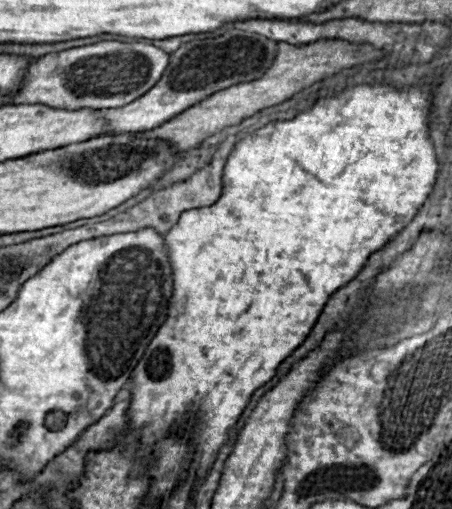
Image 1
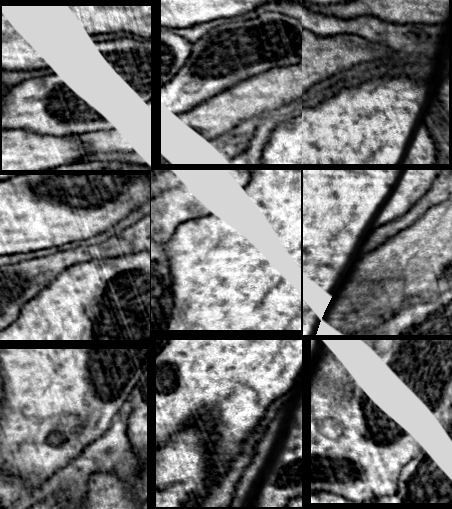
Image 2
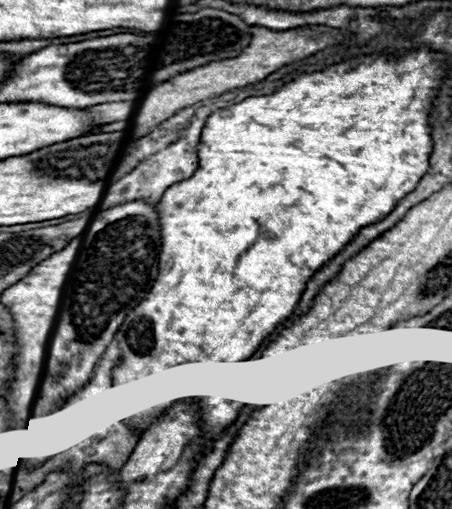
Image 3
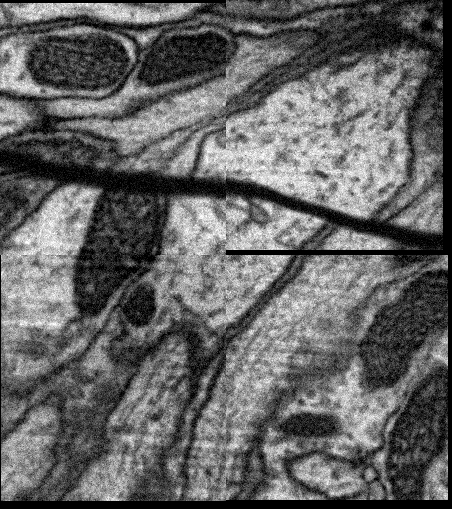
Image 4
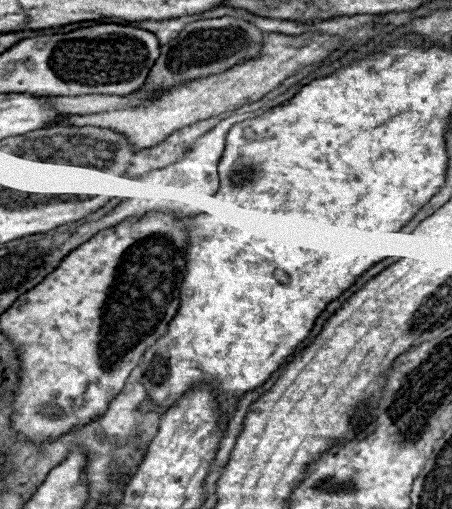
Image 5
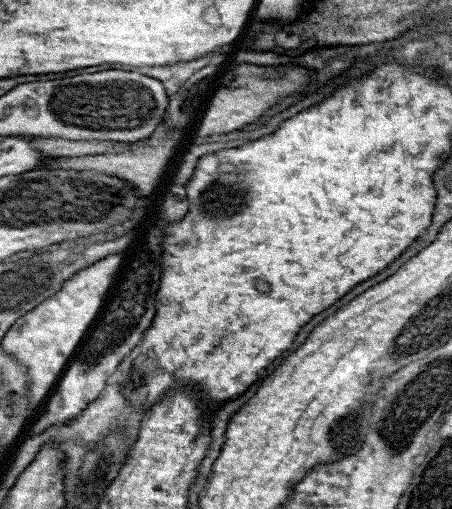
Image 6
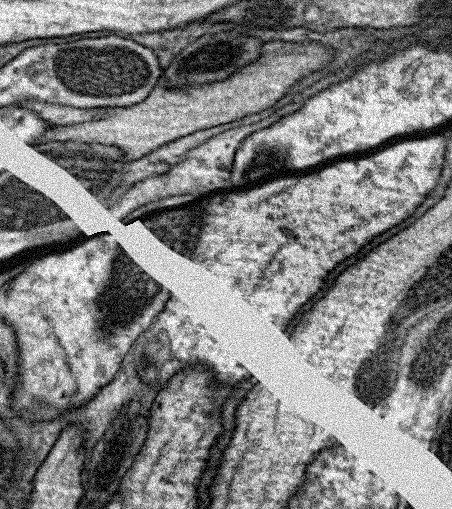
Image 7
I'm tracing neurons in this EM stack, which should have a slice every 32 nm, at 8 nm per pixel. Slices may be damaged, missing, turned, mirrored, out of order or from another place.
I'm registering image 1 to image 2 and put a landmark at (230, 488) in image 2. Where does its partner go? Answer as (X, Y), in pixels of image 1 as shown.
(214, 476)

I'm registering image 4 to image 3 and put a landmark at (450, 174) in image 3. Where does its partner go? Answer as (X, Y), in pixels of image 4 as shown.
(426, 185)

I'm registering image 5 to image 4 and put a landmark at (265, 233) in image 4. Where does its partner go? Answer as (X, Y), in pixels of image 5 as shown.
(292, 295)

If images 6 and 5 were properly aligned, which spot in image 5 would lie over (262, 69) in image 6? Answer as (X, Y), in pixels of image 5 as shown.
(282, 38)

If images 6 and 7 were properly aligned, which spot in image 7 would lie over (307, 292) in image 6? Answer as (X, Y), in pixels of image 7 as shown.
(329, 240)

